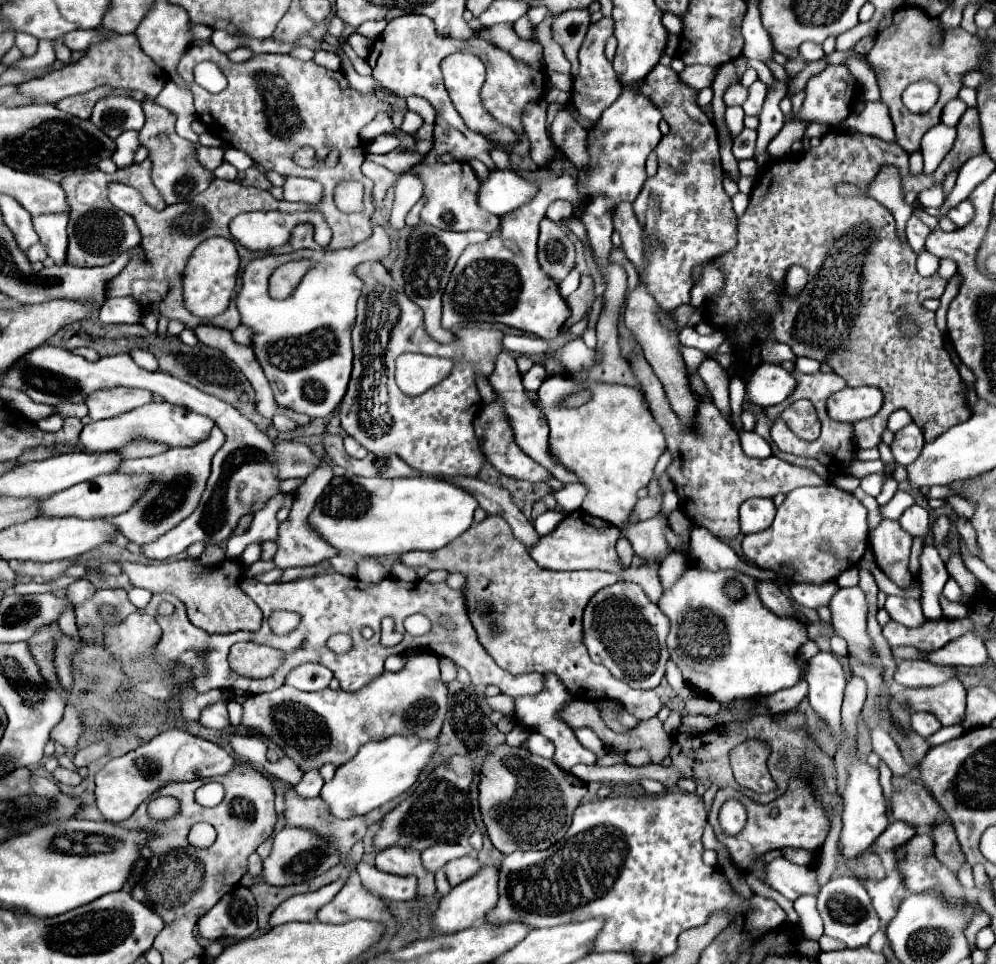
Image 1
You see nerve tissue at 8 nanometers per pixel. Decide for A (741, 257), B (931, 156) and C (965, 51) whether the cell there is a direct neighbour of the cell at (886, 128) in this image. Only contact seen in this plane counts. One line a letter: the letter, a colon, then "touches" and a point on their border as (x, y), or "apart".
A: touches (865, 134)
B: apart
C: touches (891, 118)

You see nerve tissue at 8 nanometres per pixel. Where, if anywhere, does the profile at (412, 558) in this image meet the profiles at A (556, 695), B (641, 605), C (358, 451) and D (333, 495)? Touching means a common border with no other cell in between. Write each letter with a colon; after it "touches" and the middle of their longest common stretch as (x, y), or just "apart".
A: touches (561, 681)
B: touches (589, 653)
C: apart
D: touches (442, 546)

